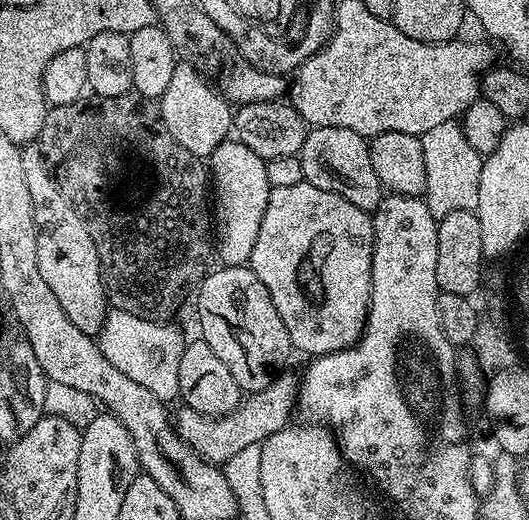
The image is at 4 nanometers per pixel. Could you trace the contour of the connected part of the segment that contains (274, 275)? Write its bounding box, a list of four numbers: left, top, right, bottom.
[249,180,375,358]

